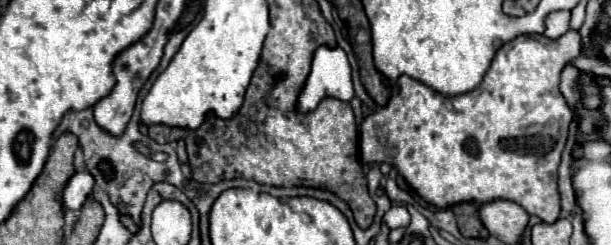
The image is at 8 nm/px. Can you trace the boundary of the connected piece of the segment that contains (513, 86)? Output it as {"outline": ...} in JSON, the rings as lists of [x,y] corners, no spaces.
{"outline":[[[568,30],[558,40],[540,34],[518,36],[496,52],[482,84],[462,96],[436,94],[426,84],[400,76],[388,106],[370,114],[359,126],[362,160],[388,162],[396,166],[400,176],[418,192],[418,196],[440,210],[460,202],[488,204],[494,200],[512,200],[528,214],[552,224],[560,216],[560,194],[552,172],[558,172],[560,156],[568,138],[568,126],[574,116],[562,98],[558,84],[562,68],[580,52],[582,40],[576,30]]]}

